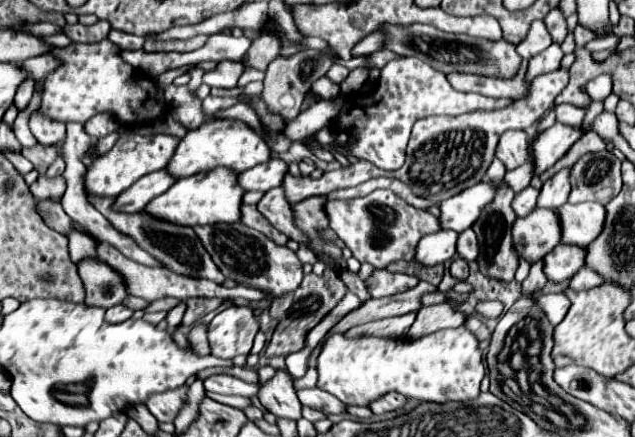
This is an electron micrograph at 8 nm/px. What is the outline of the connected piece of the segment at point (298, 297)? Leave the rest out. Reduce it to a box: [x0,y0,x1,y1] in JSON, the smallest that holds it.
[265,268,347,356]

